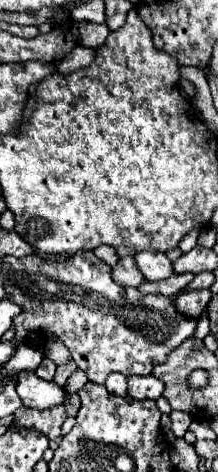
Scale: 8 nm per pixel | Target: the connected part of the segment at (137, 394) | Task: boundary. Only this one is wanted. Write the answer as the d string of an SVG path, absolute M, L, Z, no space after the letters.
M130 376L128 378L128 394L134 400L158 400L164 392L162 380L156 376Z

